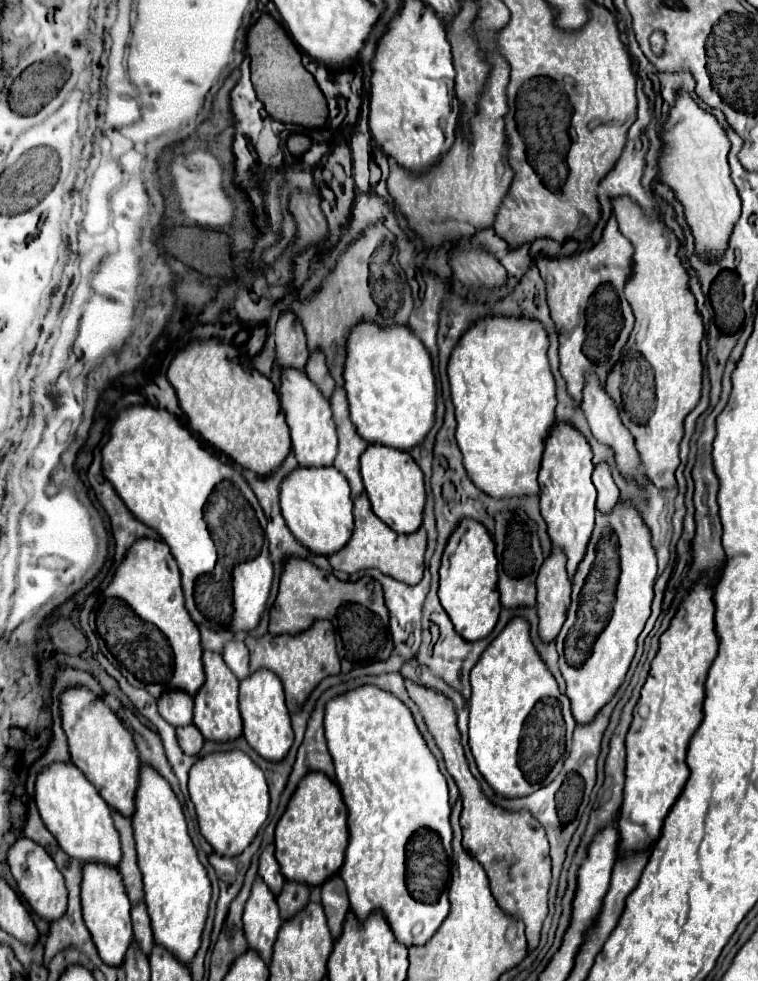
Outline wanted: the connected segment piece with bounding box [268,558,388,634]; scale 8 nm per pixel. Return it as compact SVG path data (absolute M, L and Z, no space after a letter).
M288 558L284 562L282 574L280 574L280 586L278 586L276 602L270 608L270 626L268 628L278 628L280 632L286 632L286 628L290 628L288 630L290 634L300 632L304 628L310 628L310 624L314 620L332 618L336 614L336 610L348 602L368 606L372 612L376 612L384 620L384 624L388 624L388 610L384 606L382 586L376 580L372 580L370 576L364 576L356 582L350 582L350 580L344 582L344 580L336 580L334 574L322 572L310 560Z

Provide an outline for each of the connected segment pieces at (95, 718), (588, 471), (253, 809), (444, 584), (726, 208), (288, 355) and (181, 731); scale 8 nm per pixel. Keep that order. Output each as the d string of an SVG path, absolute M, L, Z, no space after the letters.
M72 686L60 694L60 714L62 714L62 728L68 738L70 760L96 786L96 790L100 792L100 796L106 800L108 806L118 808L118 812L124 816L132 816L134 814L134 792L138 788L138 768L140 768L140 760L138 760L132 734L120 724L120 718L104 704L104 700L92 690L88 690L86 686Z
M554 422L544 444L542 466L538 474L540 484L540 512L548 524L552 544L558 546L568 558L568 576L572 578L578 562L584 558L586 544L594 528L596 488L590 480L594 470L592 450L584 434L580 434L568 422Z
M242 750L212 752L198 758L190 768L188 790L196 806L198 826L210 828L210 832L200 834L214 848L214 852L220 852L222 856L240 854L254 840L268 818L270 798L264 772Z
M460 520L460 528L452 532L442 554L438 596L456 632L470 642L488 636L496 626L500 614L500 600L496 588L498 582L496 564L498 562L494 554L494 542L488 530L476 524L476 520Z
M680 92L676 104L672 106L664 130L660 132L664 142L662 154L658 158L660 182L668 184L684 206L686 222L692 228L696 250L706 258L716 258L726 250L728 238L734 230L734 222L740 216L740 196L730 178L728 150L730 140L716 118L702 110L688 94Z
M292 310L282 312L276 322L276 360L282 368L292 366L298 370L302 370L308 360L304 328L300 328Z
M190 724L188 728L176 728L176 736L178 736L178 744L180 748L190 754L190 756L196 756L202 748L202 742L204 742L204 736L200 734L200 730Z

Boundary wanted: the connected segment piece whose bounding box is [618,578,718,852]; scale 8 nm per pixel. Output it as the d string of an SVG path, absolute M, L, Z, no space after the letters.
M698 578L682 598L668 630L660 636L660 648L652 660L650 674L634 706L634 720L628 730L628 762L624 802L620 806L620 852L640 852L660 836L662 822L680 796L686 780L686 748L702 722L704 682L718 652L714 630L714 588L708 578Z

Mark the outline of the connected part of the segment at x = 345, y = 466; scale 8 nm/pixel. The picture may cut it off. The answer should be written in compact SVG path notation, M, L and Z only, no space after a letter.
M334 388L332 394L334 396L330 398L330 404L338 430L338 454L332 466L346 476L352 496L358 496L360 492L364 492L362 476L360 476L360 454L366 450L368 442L360 440L360 434L356 432L356 426L350 420L344 388Z

